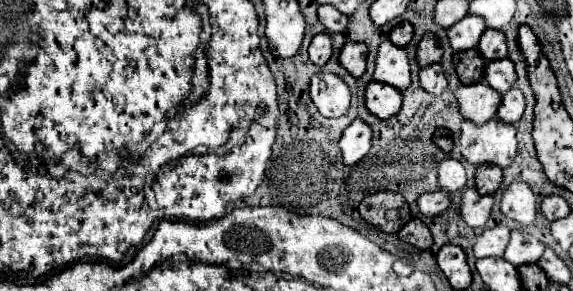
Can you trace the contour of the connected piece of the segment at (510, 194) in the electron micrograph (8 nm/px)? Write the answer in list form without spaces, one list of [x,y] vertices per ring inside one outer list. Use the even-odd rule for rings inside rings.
[[[512,183],[502,195],[500,209],[506,217],[518,221],[520,225],[532,223],[538,215],[538,203],[532,187],[528,187],[528,183]]]

